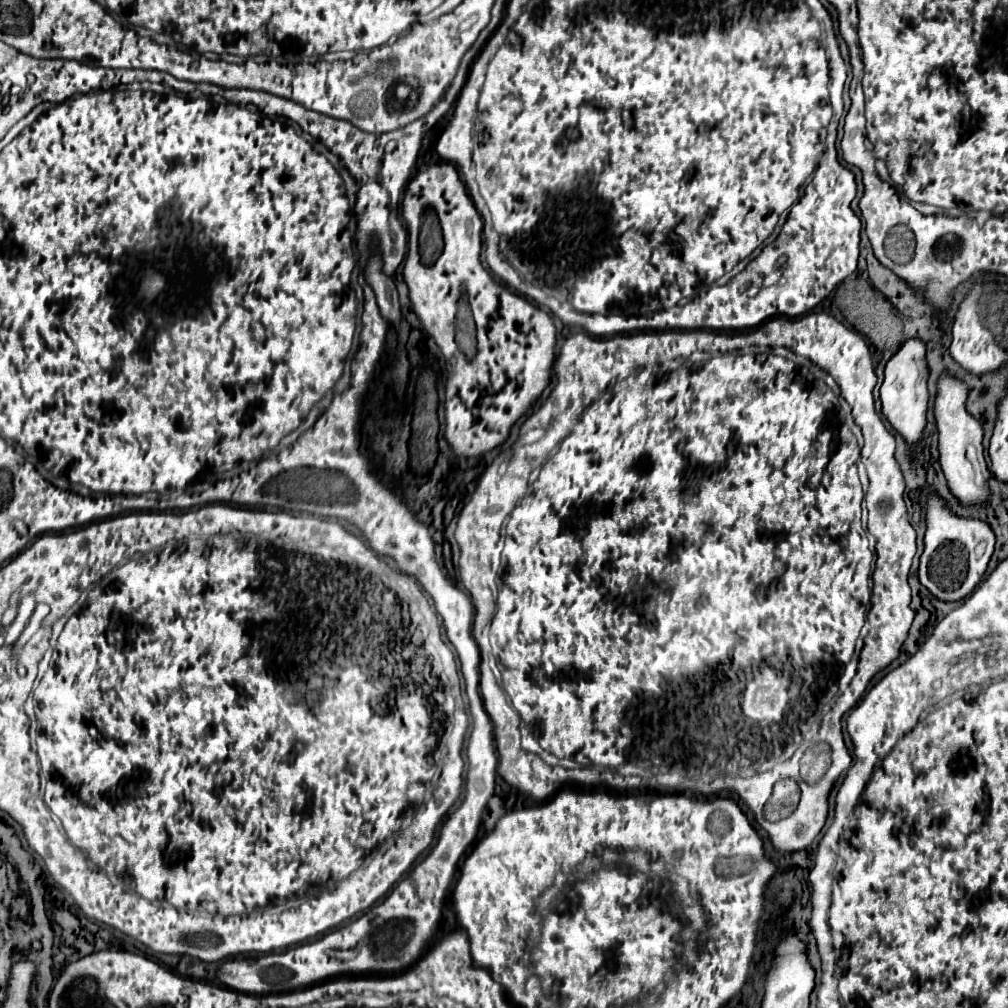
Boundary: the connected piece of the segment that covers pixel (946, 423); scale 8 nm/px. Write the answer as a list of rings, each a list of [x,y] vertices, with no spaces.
[[[942,372],[936,380],[936,400],[934,400],[934,418],[940,432],[940,466],[948,480],[950,490],[968,504],[986,504],[988,496],[988,468],[984,462],[982,424],[966,410],[968,400],[968,384],[950,372]]]

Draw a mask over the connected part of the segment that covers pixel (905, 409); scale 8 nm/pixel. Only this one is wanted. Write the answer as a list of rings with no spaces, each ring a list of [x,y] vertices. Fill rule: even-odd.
[[[908,338],[902,342],[898,352],[888,360],[884,368],[884,382],[880,386],[882,414],[898,430],[910,446],[920,440],[920,434],[926,426],[926,406],[928,406],[928,366],[926,366],[926,346],[918,338]]]

